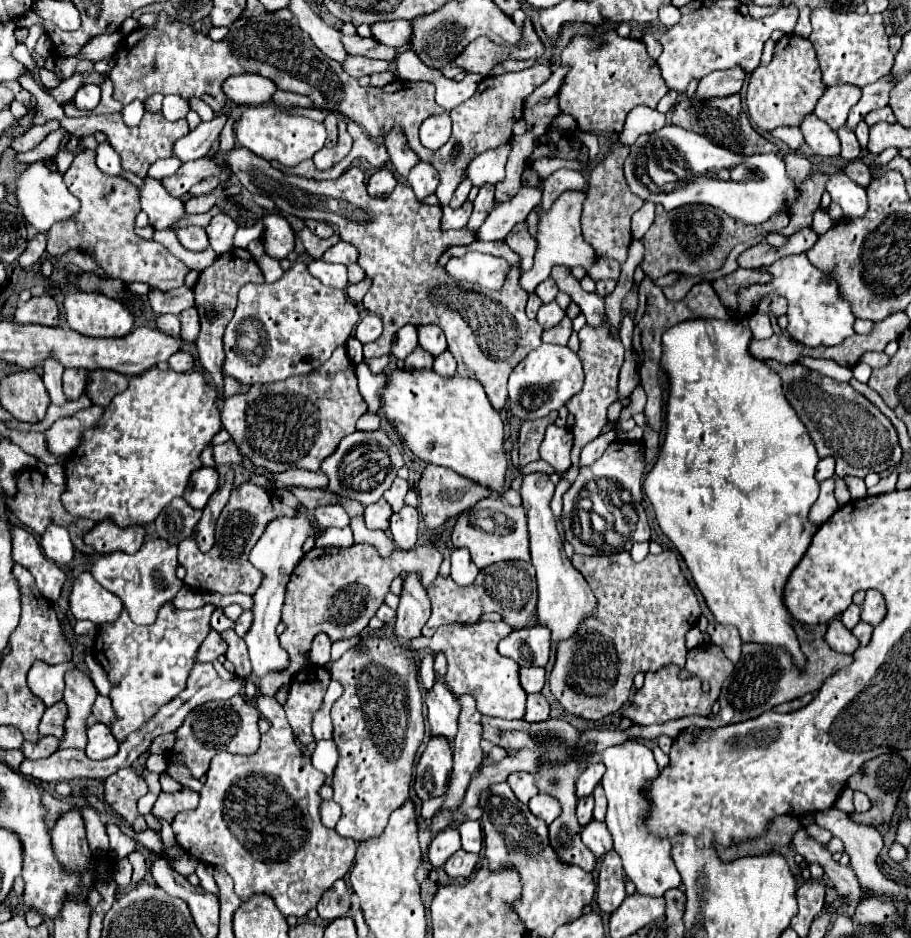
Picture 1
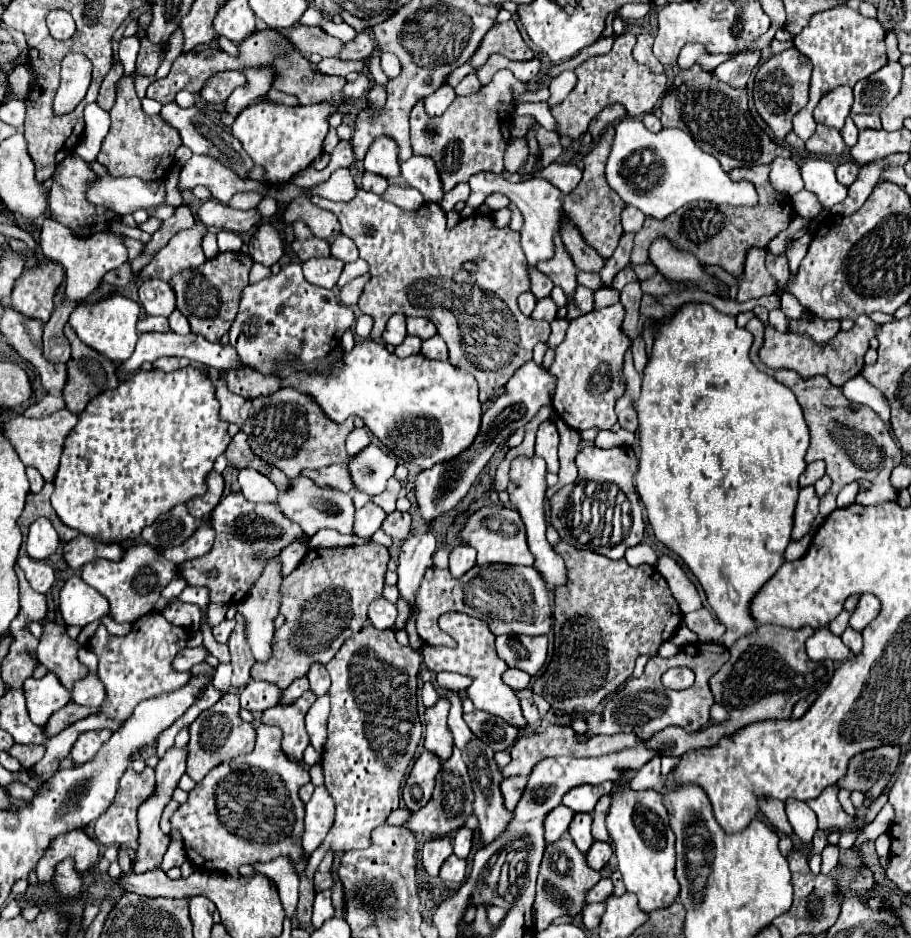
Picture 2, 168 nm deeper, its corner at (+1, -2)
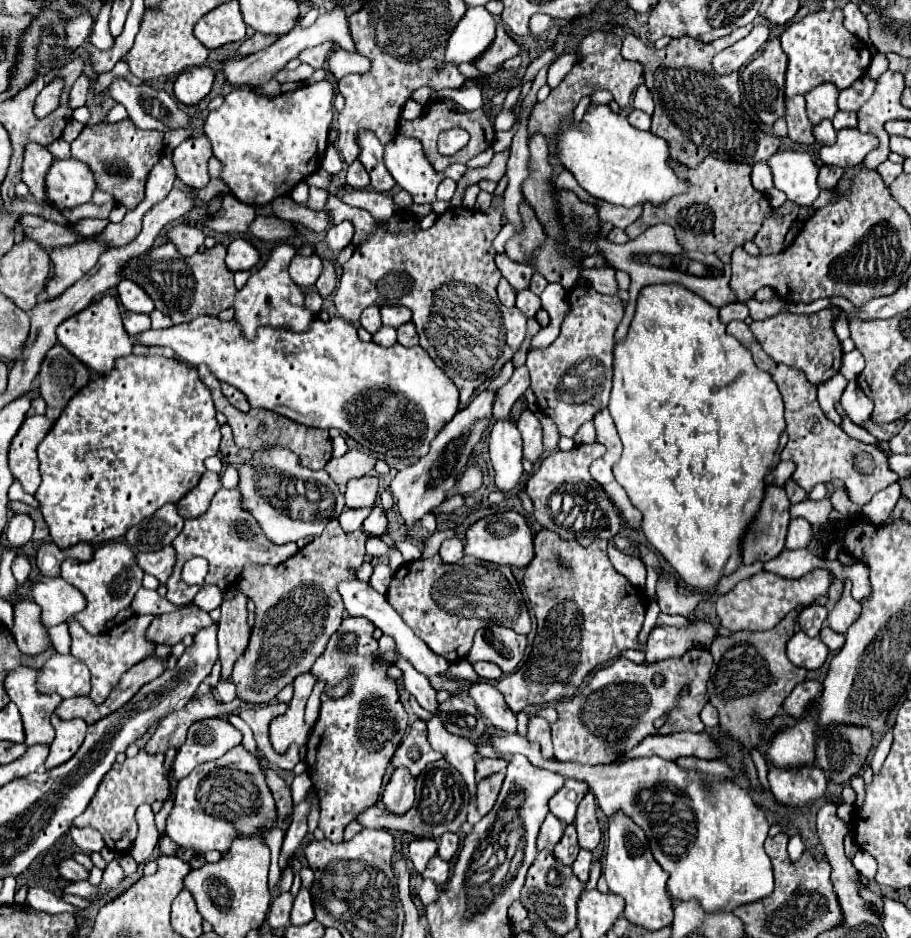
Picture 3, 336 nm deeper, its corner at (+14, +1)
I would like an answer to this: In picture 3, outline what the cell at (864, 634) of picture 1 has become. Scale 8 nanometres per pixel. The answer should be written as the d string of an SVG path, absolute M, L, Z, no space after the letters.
M827 624L823 626L823 630L821 630L819 638L821 638L821 640L827 644L827 648L829 648L829 650L833 650L833 652L841 650L841 648L843 648L843 644L845 644L845 636L843 636L843 634L837 634L837 632L835 632L835 630L831 630Z

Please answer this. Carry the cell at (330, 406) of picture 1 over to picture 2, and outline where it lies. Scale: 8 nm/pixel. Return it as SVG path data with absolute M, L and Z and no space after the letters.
M220 375L216 381L216 399L220 401L220 417L228 423L236 423L240 431L248 435L250 449L266 463L282 469L288 477L298 477L304 469L322 469L334 463L346 463L348 453L344 441L354 429L354 417L348 417L342 425L330 421L310 397L296 389L280 389L270 397L244 399L230 393L226 377Z

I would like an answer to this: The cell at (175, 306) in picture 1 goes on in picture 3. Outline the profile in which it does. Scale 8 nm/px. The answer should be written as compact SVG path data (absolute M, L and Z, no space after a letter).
M121 280L119 286L119 300L121 304L129 310L129 312L143 312L143 314L151 314L151 310L155 310L153 300L145 294L145 290L141 290L135 282L129 280Z

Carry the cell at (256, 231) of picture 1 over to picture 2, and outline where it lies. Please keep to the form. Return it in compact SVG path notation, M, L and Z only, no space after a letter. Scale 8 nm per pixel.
M220 231L218 233L218 247L220 247L220 251L240 251L242 237L232 231Z

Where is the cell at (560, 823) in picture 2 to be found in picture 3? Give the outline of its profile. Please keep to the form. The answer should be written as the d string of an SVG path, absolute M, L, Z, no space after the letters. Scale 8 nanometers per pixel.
M549 812L545 822L541 824L541 830L539 830L537 850L543 850L543 848L549 848L549 846L557 844L561 840L561 836L563 836L563 830L565 830L565 824L557 816L553 816Z

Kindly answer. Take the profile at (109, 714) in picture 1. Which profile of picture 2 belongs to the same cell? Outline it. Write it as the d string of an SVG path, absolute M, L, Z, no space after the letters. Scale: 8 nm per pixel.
M88 671L86 677L78 679L72 687L72 701L78 705L88 705L88 707L100 707L104 701L104 685L100 677L92 671Z

